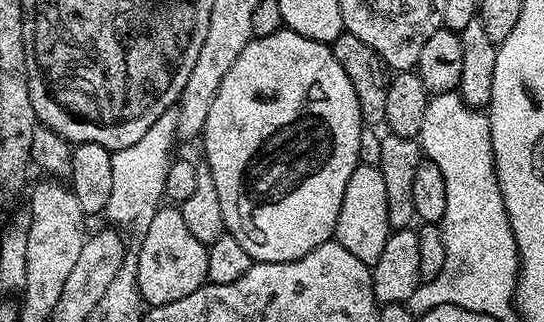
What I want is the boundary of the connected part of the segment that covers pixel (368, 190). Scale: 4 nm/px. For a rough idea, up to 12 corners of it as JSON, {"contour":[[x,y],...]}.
{"contour":[[383,171],[347,179],[335,239],[372,267],[391,226]]}

